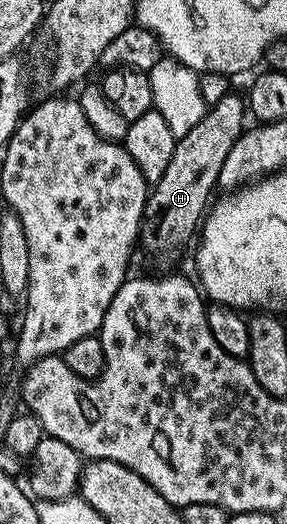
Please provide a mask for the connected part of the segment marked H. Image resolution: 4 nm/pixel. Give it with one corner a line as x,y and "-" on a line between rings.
236,94
224,96
219,102
208,105
205,116
178,139
171,162
167,162
167,170
163,170
163,178
149,188
149,196
145,199
140,247
149,252
173,252
198,235
214,195
212,192
217,188
219,170
223,170
231,146
235,146
243,131
241,119
244,116
247,116
246,101

